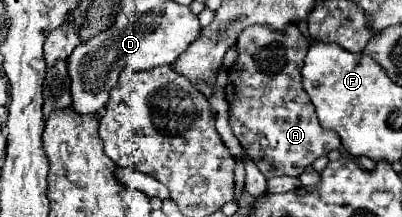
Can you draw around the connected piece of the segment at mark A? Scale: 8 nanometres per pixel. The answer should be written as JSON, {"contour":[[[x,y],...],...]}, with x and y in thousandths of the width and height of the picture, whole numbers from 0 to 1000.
{"contour":[[[726,106],[692,152],[657,115],[627,115],[597,152],[587,207],[592,281],[572,309],[562,392],[572,585],[652,806],[662,825],[697,806],[741,816],[791,724],[846,687],[846,631],[796,585],[751,401],[746,327],[771,189],[746,152],[741,115]]]}

